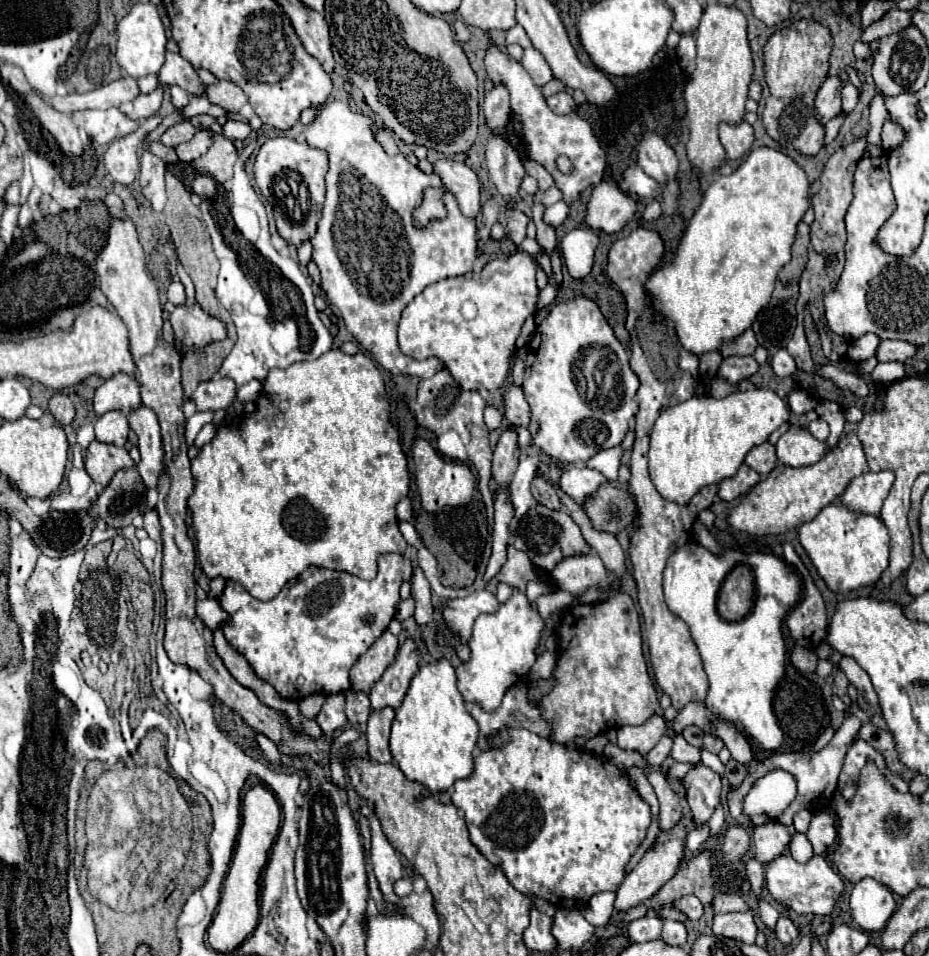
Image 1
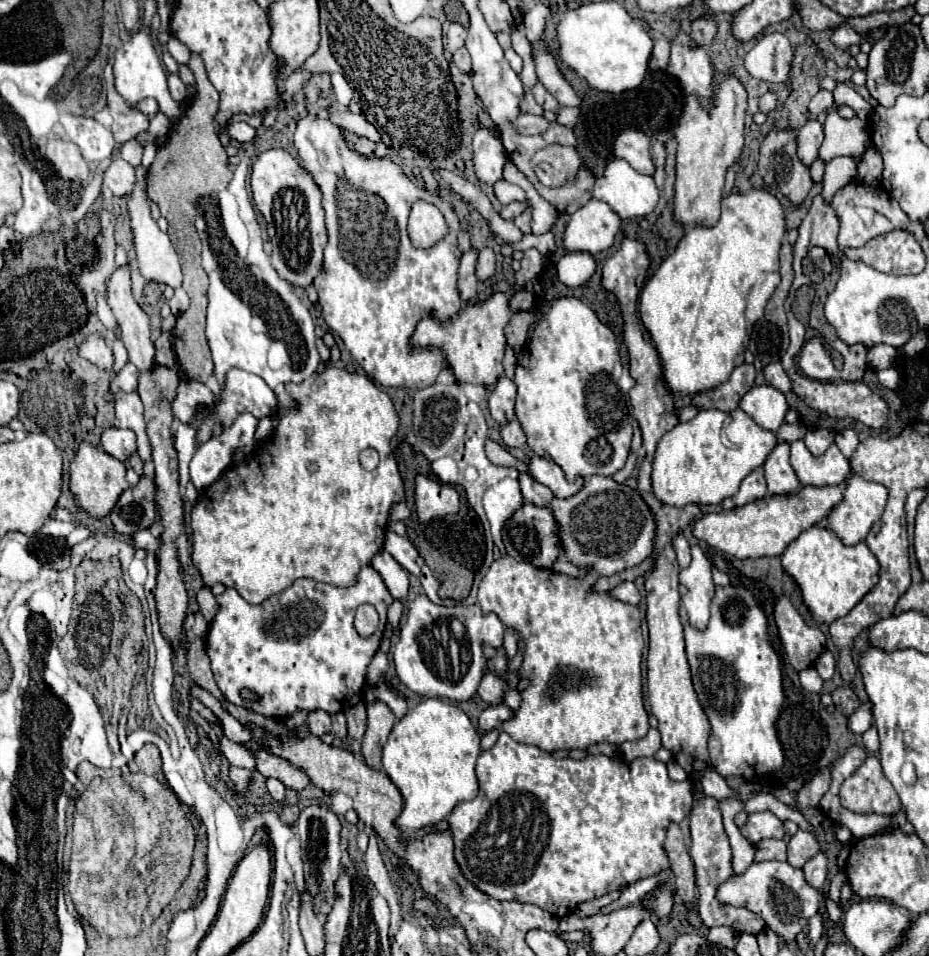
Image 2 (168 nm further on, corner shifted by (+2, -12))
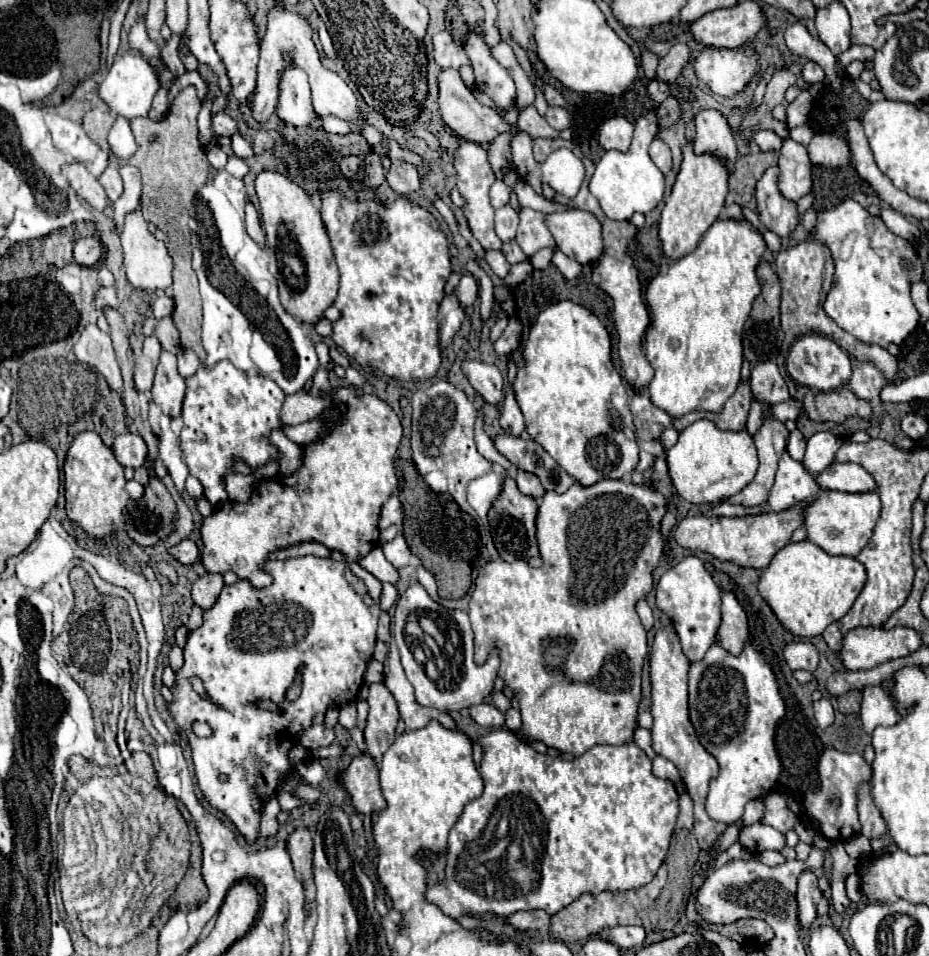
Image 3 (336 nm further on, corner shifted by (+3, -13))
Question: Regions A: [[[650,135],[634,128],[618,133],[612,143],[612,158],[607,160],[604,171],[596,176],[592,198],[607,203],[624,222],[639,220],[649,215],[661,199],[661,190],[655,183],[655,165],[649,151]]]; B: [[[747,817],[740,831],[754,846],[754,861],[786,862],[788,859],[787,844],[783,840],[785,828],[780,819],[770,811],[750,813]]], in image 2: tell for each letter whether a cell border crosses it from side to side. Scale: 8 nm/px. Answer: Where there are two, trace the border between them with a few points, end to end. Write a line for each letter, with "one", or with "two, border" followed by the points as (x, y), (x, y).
A: two, border (613, 155), (624, 158), (637, 170), (651, 175)
B: two, border (782, 840), (780, 838), (765, 838), (754, 846)

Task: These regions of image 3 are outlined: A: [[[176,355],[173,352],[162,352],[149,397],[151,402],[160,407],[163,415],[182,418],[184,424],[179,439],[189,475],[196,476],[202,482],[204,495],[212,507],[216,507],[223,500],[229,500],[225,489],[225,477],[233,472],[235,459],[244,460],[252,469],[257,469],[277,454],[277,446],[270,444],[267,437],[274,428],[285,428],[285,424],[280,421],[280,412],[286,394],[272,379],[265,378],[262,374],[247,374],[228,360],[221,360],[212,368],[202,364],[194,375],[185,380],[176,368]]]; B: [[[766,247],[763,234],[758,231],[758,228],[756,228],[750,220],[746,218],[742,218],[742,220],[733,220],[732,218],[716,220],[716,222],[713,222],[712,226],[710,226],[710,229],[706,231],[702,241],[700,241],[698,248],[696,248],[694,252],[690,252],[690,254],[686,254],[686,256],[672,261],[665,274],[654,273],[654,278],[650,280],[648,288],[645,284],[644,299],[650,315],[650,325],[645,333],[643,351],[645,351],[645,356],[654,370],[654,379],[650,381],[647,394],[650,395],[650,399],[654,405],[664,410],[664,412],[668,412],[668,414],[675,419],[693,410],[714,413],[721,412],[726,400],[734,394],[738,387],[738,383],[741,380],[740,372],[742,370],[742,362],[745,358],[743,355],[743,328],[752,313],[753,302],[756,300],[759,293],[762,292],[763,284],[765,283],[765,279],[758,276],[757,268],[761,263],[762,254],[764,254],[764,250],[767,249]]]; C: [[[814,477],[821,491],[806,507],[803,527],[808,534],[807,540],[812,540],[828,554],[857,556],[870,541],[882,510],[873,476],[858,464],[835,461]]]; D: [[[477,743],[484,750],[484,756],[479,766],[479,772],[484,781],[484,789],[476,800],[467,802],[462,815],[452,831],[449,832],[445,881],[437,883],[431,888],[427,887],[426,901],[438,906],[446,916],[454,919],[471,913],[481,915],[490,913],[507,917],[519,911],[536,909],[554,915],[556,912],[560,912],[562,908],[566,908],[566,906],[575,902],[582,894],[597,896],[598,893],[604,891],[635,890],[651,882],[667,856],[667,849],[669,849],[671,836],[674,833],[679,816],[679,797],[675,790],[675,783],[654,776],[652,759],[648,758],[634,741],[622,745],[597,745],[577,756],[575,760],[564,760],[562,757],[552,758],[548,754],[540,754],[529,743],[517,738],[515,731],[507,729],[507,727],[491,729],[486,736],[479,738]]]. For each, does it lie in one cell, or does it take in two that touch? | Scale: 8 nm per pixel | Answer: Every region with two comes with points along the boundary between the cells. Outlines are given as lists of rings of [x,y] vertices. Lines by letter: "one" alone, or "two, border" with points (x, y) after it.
A: two, border (185, 380), (186, 388), (182, 400), (181, 416)
B: one
C: two, border (876, 490), (850, 492), (824, 489), (821, 491)
D: one

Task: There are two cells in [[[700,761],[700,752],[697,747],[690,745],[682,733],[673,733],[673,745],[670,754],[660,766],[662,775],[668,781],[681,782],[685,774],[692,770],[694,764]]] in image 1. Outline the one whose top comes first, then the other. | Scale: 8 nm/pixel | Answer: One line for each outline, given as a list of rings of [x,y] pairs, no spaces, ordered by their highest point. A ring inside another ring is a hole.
[[[673,733],[673,745],[670,752],[671,757],[681,763],[696,764],[700,761],[700,752],[697,747],[690,745],[682,733]]]
[[[669,754],[667,758],[663,760],[663,764],[659,769],[668,781],[674,780],[676,782],[681,782],[681,780],[685,778],[685,774],[688,773],[689,770],[692,770],[693,766],[694,764],[676,761]]]

